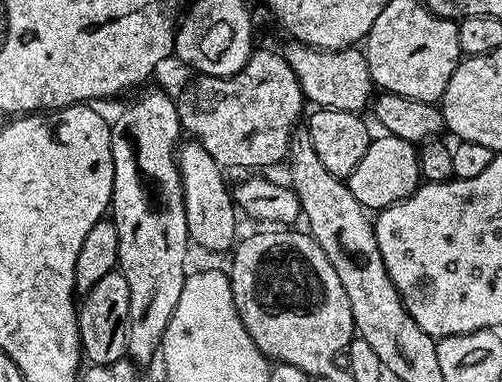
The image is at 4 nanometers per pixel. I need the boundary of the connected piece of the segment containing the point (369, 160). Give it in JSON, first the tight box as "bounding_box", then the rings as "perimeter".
{"bounding_box":[346,133,421,212],"perimeter":[[[381,133],[373,137],[366,148],[366,156],[358,163],[358,168],[350,172],[346,179],[350,192],[359,198],[364,209],[369,212],[385,210],[408,197],[409,193],[421,185],[420,156],[413,143],[402,140],[393,134]]]}

